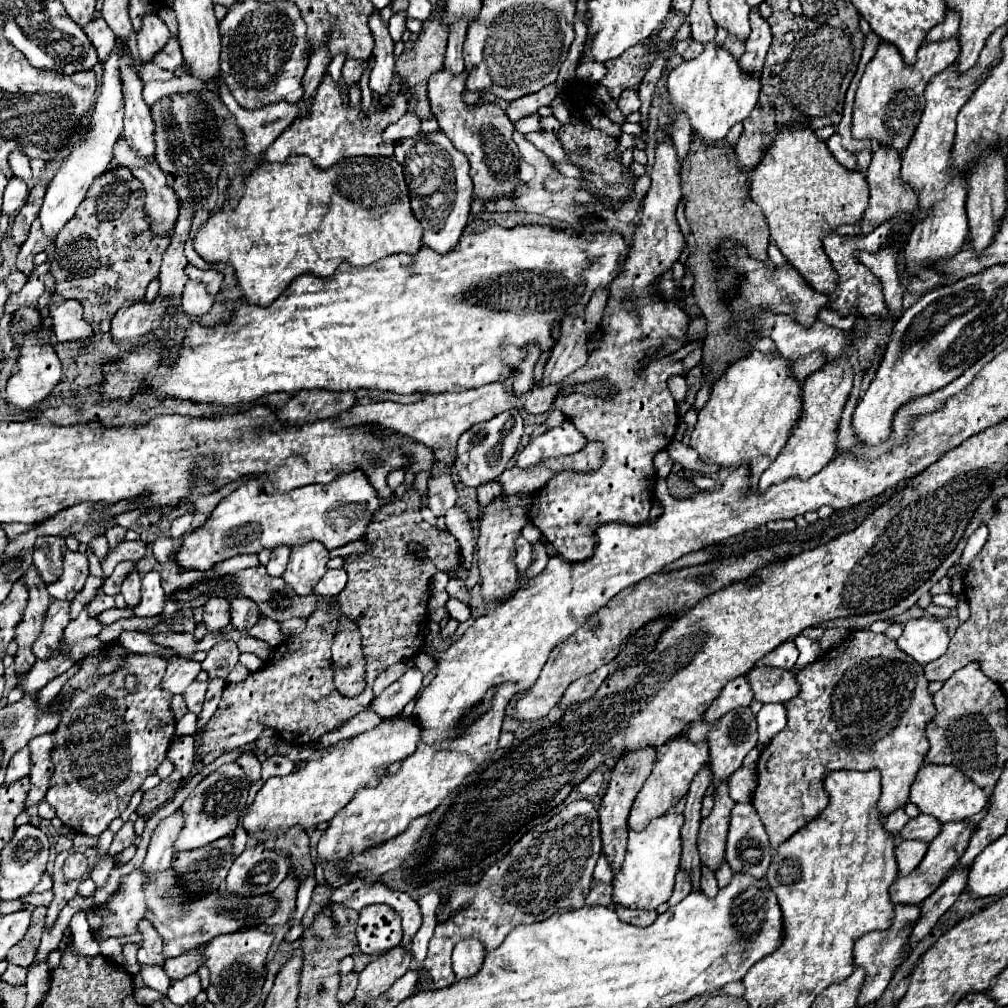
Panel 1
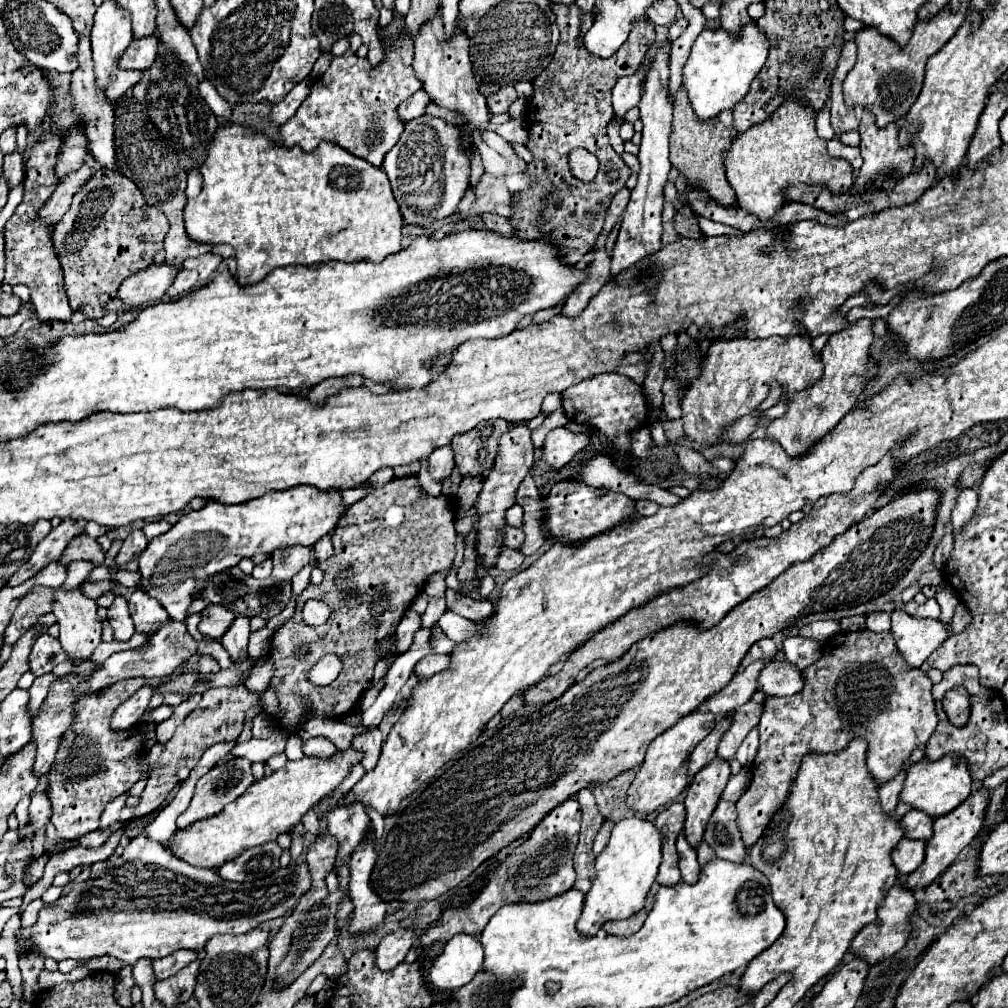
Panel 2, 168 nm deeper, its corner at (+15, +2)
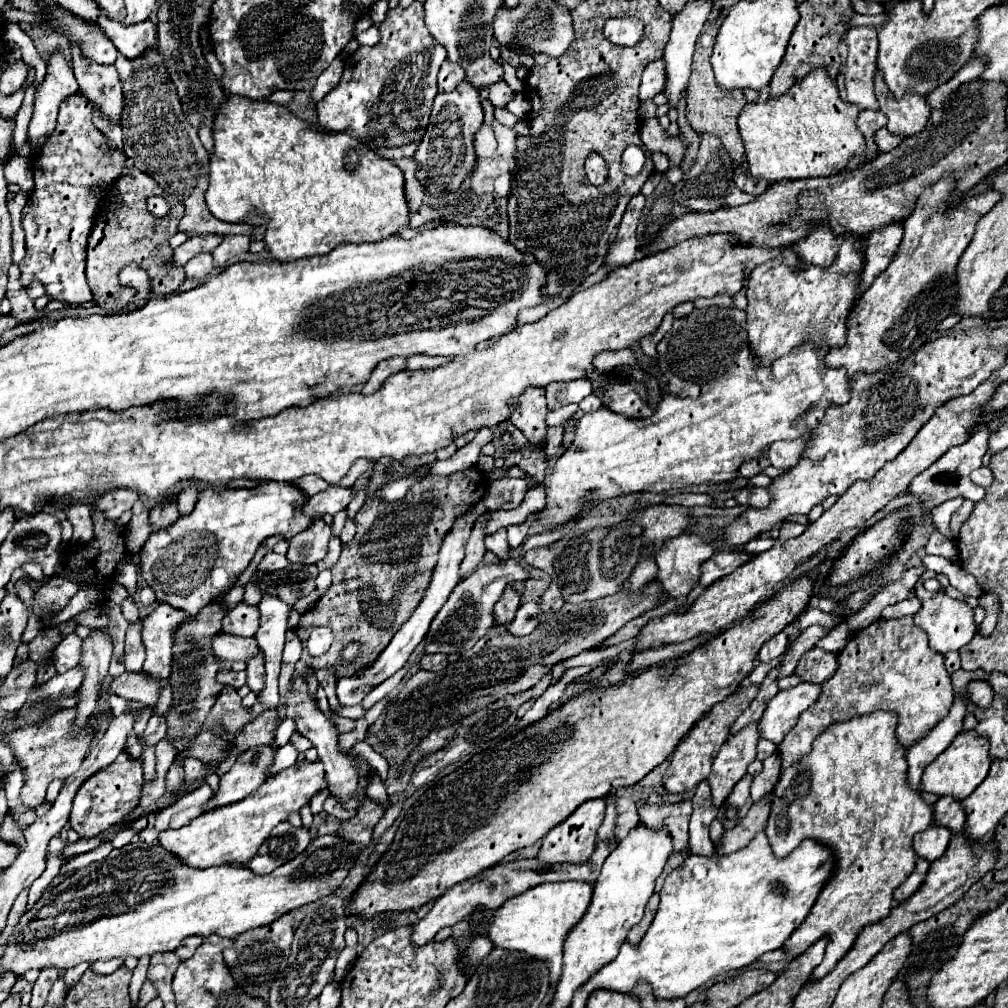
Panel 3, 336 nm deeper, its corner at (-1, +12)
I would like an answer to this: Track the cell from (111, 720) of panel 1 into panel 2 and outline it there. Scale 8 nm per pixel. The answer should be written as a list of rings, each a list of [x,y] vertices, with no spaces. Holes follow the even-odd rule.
[[[142,676],[120,680],[106,686],[104,690],[82,694],[74,704],[74,722],[60,738],[46,786],[46,794],[52,802],[50,822],[56,826],[60,840],[76,840],[96,830],[104,806],[140,780],[146,742],[144,734],[140,734],[140,726],[116,732],[110,728],[110,720],[114,710],[126,702],[144,682],[146,680]]]

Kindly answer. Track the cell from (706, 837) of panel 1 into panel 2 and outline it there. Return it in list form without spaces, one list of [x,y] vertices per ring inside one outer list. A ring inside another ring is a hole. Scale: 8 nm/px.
[[[714,758],[688,786],[688,794],[684,800],[686,806],[686,826],[684,834],[692,848],[698,848],[698,844],[704,840],[706,824],[718,806],[720,794],[730,778],[730,766],[728,762],[720,762],[720,758]]]

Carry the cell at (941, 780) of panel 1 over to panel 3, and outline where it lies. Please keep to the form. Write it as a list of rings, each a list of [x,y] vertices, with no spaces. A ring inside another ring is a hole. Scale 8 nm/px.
[[[966,730],[964,734],[958,734],[954,738],[954,742],[924,770],[924,774],[922,774],[922,786],[924,786],[926,792],[934,792],[938,796],[950,794],[956,800],[964,800],[988,776],[990,762],[992,760],[988,756],[988,740],[984,740],[974,730]]]

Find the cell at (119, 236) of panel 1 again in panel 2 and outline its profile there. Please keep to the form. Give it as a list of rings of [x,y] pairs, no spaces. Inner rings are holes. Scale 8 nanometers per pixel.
[[[100,170],[92,176],[72,198],[70,210],[62,216],[62,220],[54,226],[52,242],[54,252],[60,260],[64,272],[64,286],[68,292],[70,308],[76,312],[80,310],[86,318],[98,320],[108,312],[122,310],[120,302],[116,300],[116,290],[124,278],[136,274],[142,268],[148,268],[158,250],[162,250],[164,234],[168,232],[166,216],[156,208],[146,204],[140,188],[120,174],[118,170]]]

